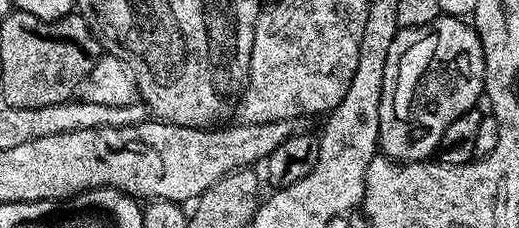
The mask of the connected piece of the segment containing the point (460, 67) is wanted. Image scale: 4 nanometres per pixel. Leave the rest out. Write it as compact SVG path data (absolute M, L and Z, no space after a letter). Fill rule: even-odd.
M442 16L431 20L431 24L423 24L419 28L398 29L395 40L391 40L391 52L387 52L387 68L383 68L383 96L379 104L379 150L386 158L393 159L394 162L424 162L434 157L435 151L440 147L443 140L443 132L447 132L447 124L451 120L459 120L468 110L474 109L478 105L477 101L482 101L485 88L485 61L483 60L483 44L479 40L476 30L468 21L457 16Z

